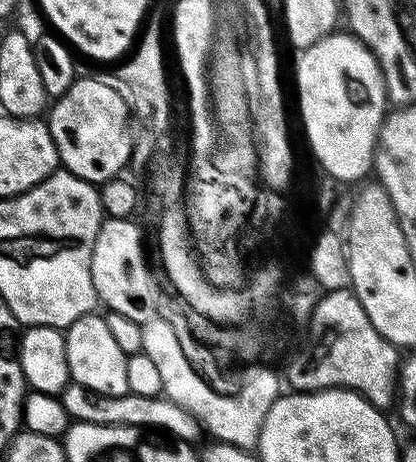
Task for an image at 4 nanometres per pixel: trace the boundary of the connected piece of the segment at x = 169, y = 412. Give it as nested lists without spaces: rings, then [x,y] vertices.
[[[73,384],[66,387],[64,394],[67,415],[79,422],[94,422],[97,426],[136,426],[139,428],[151,426],[154,430],[167,430],[171,439],[183,444],[197,443],[197,438],[204,434],[201,421],[191,411],[185,406],[179,406],[177,402],[170,401],[165,396],[145,398],[129,393],[113,398],[103,394],[89,393]]]

